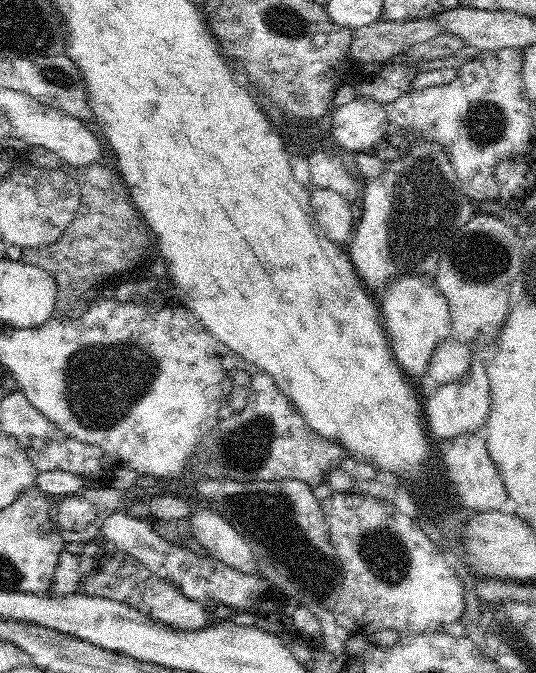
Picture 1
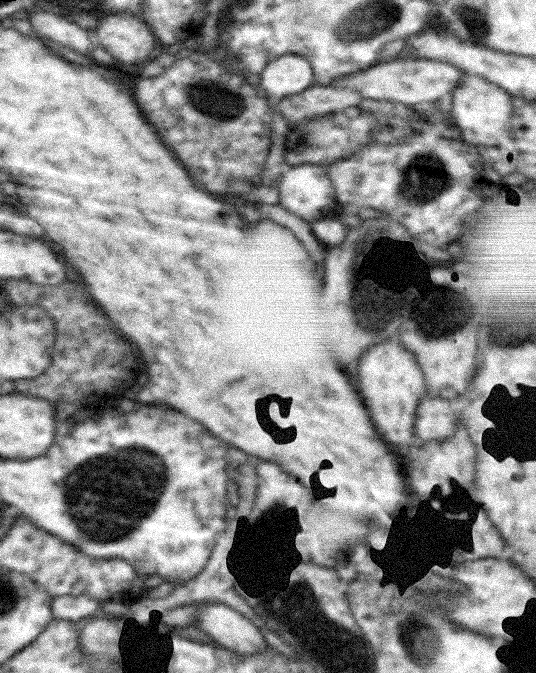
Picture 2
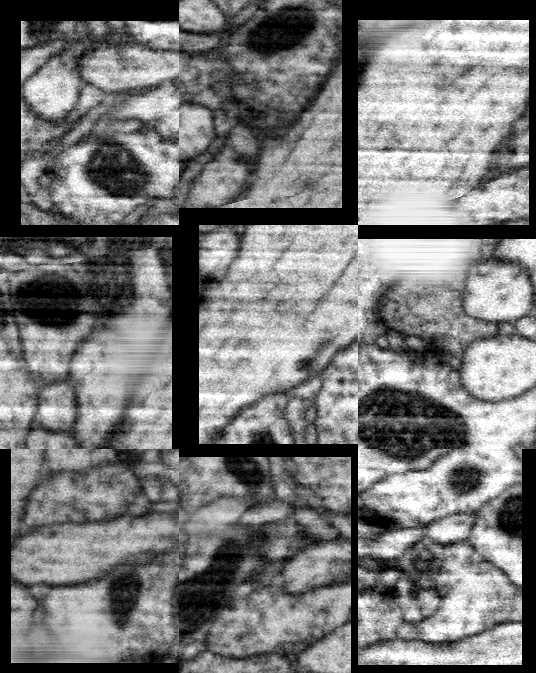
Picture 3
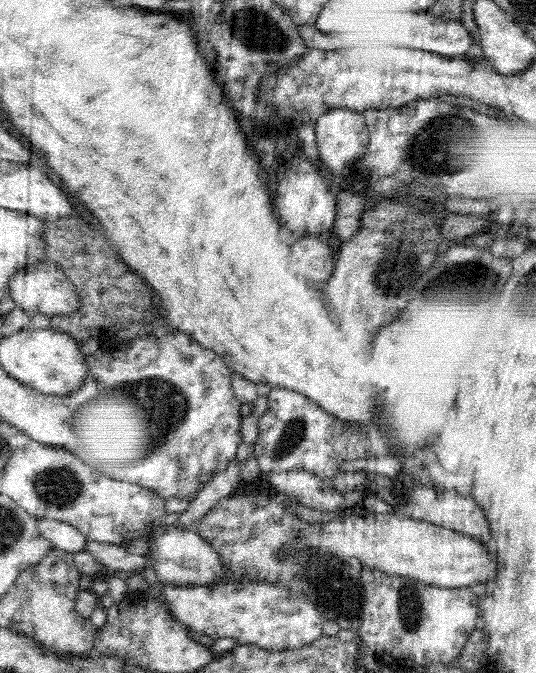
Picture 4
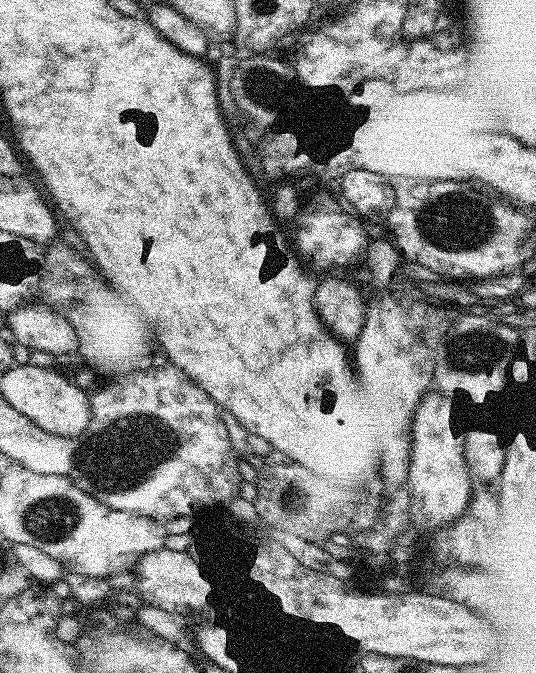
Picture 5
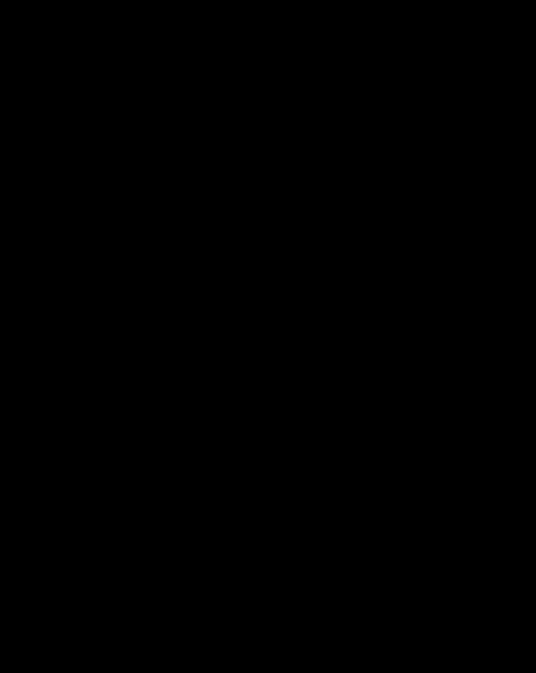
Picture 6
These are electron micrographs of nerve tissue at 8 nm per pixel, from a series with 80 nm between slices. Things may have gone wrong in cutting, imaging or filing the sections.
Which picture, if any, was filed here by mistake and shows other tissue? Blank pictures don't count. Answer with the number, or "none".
none

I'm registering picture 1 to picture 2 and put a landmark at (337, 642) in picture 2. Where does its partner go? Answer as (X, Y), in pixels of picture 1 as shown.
(308, 556)

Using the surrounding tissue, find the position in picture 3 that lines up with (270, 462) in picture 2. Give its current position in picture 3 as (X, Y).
(274, 399)

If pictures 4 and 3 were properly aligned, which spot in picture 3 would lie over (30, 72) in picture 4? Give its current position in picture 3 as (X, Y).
(509, 65)

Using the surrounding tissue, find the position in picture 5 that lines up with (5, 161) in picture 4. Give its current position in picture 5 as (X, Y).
(9, 179)

